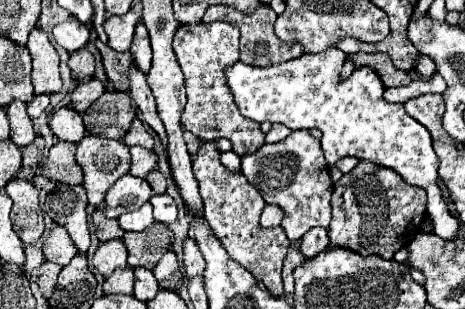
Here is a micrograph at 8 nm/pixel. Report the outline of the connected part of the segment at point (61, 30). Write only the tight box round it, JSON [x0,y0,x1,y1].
[54,18,90,52]

